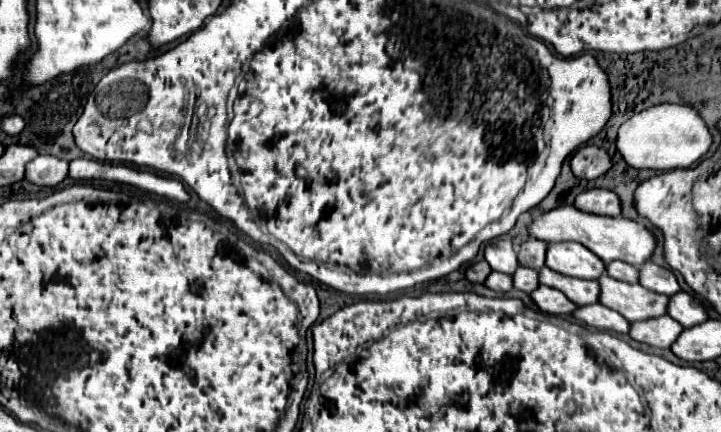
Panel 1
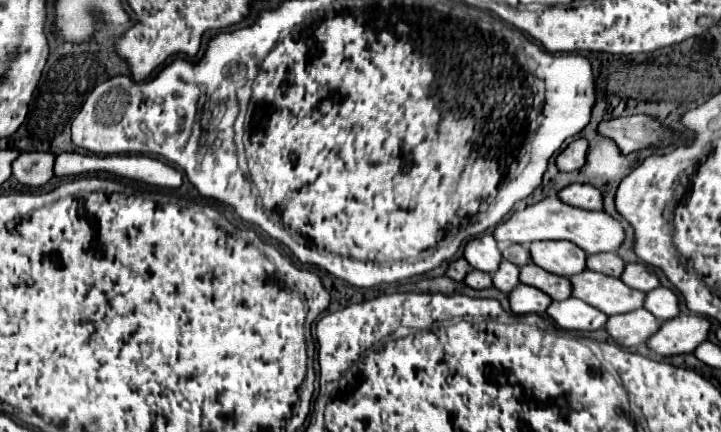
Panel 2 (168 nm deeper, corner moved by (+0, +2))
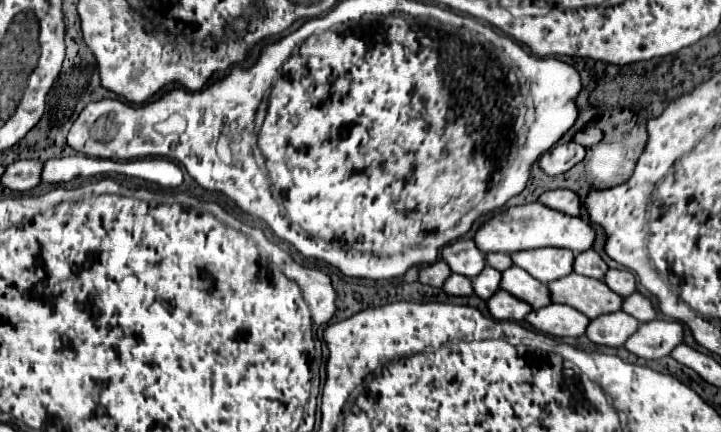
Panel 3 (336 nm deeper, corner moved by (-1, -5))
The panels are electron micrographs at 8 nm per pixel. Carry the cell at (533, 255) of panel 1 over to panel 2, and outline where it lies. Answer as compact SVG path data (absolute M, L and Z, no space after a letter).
M510 245L510 247L502 249L502 257L504 257L506 261L518 265L518 267L522 267L522 265L526 265L526 263L530 261L530 253L528 253L528 249L522 247L522 245Z

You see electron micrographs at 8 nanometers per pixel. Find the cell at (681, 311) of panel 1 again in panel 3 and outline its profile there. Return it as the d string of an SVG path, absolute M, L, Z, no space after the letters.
M635 292L631 294L627 300L625 300L625 312L635 316L639 322L651 322L657 318L657 310L655 310L655 304L651 302L649 296L641 294L641 292Z

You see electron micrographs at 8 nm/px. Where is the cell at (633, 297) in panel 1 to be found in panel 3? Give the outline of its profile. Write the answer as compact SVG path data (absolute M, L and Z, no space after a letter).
M575 272L557 282L551 282L549 290L553 302L573 306L591 320L623 310L625 298L613 292L603 280L587 278Z

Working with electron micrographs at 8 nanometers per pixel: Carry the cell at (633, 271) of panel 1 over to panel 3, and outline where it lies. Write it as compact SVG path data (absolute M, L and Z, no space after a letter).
M587 250L585 254L577 254L575 264L573 264L573 272L583 274L583 276L595 274L595 276L589 276L589 278L597 278L597 280L603 280L607 270L609 270L609 266L605 264L605 260L595 250Z

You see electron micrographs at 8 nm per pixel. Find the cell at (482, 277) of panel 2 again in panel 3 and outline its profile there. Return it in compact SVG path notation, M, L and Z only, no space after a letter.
M453 274L449 278L449 282L445 282L443 290L447 294L453 294L453 296L471 296L473 294L473 282L471 278L467 276L461 276L461 274Z

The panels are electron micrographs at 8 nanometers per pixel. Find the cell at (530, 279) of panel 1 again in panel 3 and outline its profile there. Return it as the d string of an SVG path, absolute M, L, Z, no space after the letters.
M487 266L479 276L477 280L473 280L473 288L475 288L475 294L483 300L491 298L495 292L501 290L501 272Z

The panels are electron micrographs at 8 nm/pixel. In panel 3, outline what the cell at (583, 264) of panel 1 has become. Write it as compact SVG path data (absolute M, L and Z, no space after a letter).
M535 248L511 254L513 262L527 270L533 278L549 284L573 272L575 252L565 248Z

